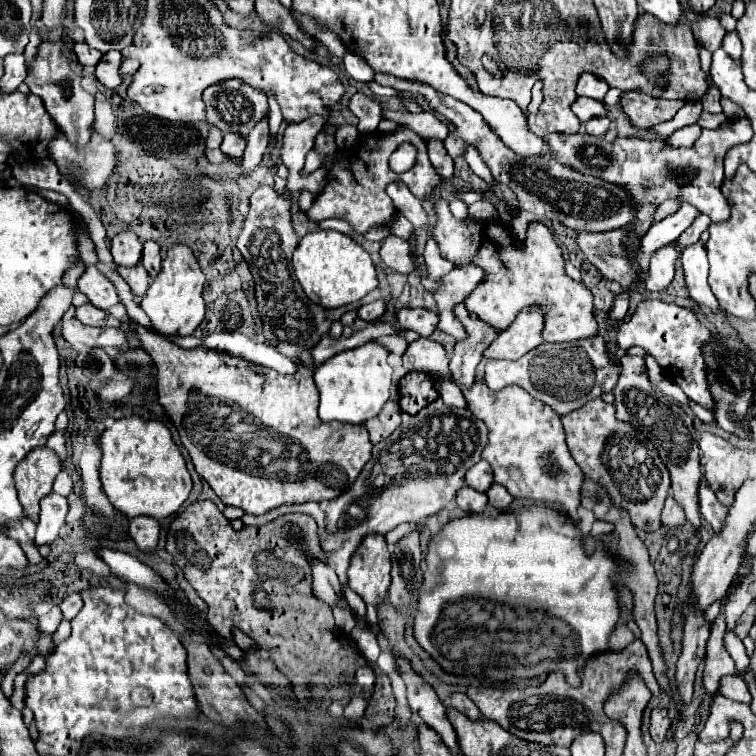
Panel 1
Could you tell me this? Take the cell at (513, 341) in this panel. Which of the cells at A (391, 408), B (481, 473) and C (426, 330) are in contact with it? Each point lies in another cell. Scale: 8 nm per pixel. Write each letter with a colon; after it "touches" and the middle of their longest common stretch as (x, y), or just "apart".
A: apart
B: apart
C: apart

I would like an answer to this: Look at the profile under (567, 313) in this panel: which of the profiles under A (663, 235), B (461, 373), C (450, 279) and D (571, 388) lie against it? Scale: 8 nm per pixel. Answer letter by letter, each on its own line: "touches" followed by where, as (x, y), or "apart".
A: apart
B: touches (489, 323)
C: touches (480, 282)
D: touches (572, 341)

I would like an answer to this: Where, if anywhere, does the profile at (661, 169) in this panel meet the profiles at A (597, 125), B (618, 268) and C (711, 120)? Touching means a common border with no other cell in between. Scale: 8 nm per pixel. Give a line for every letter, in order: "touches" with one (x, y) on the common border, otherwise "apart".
A: touches (594, 135)
B: touches (622, 240)
C: touches (715, 128)

